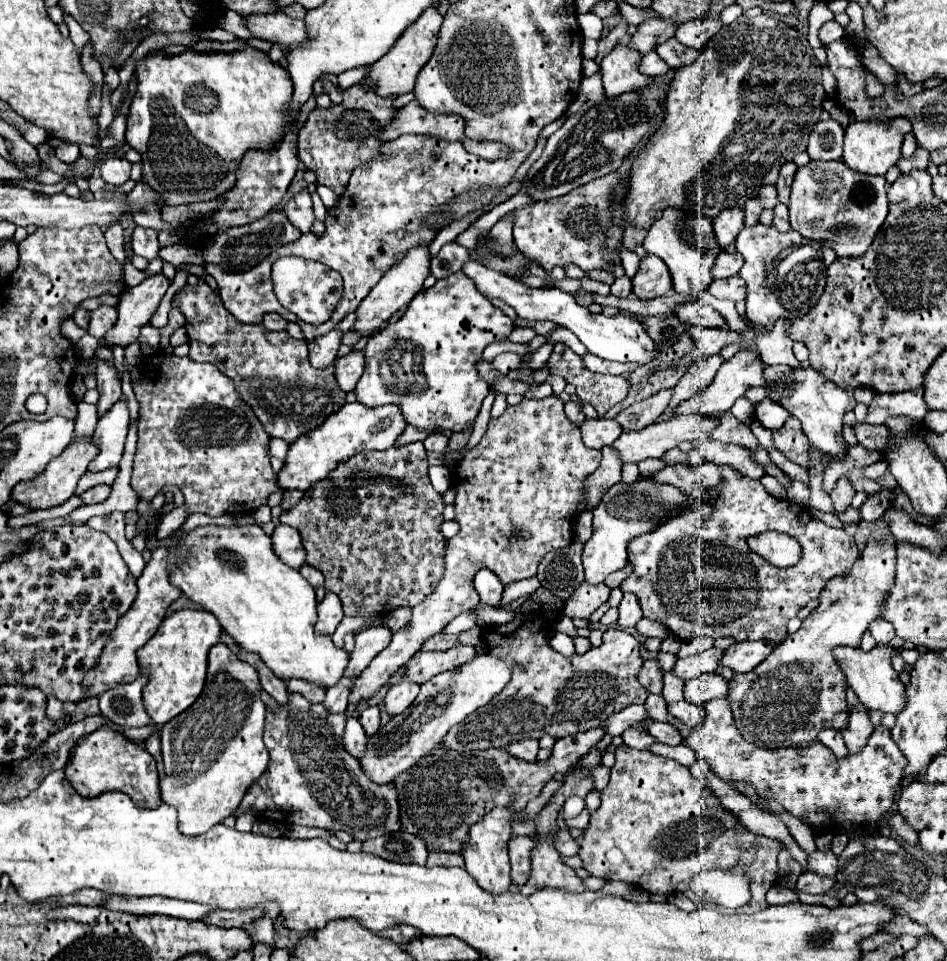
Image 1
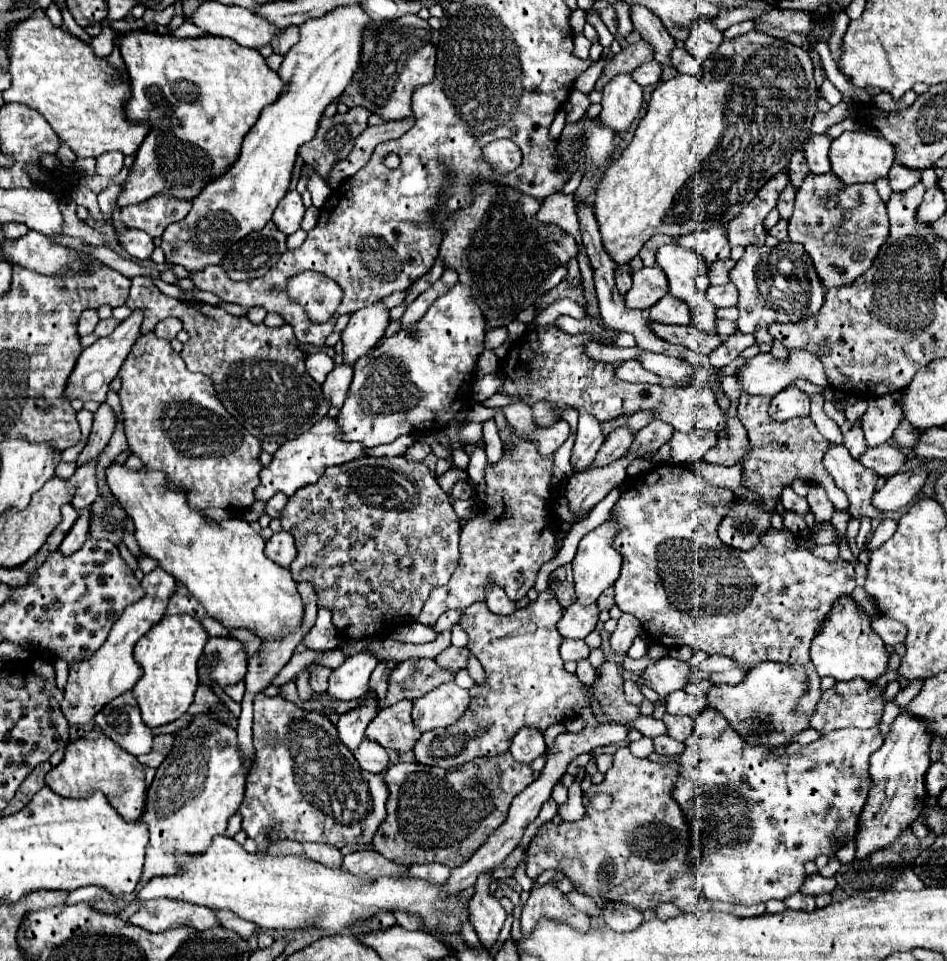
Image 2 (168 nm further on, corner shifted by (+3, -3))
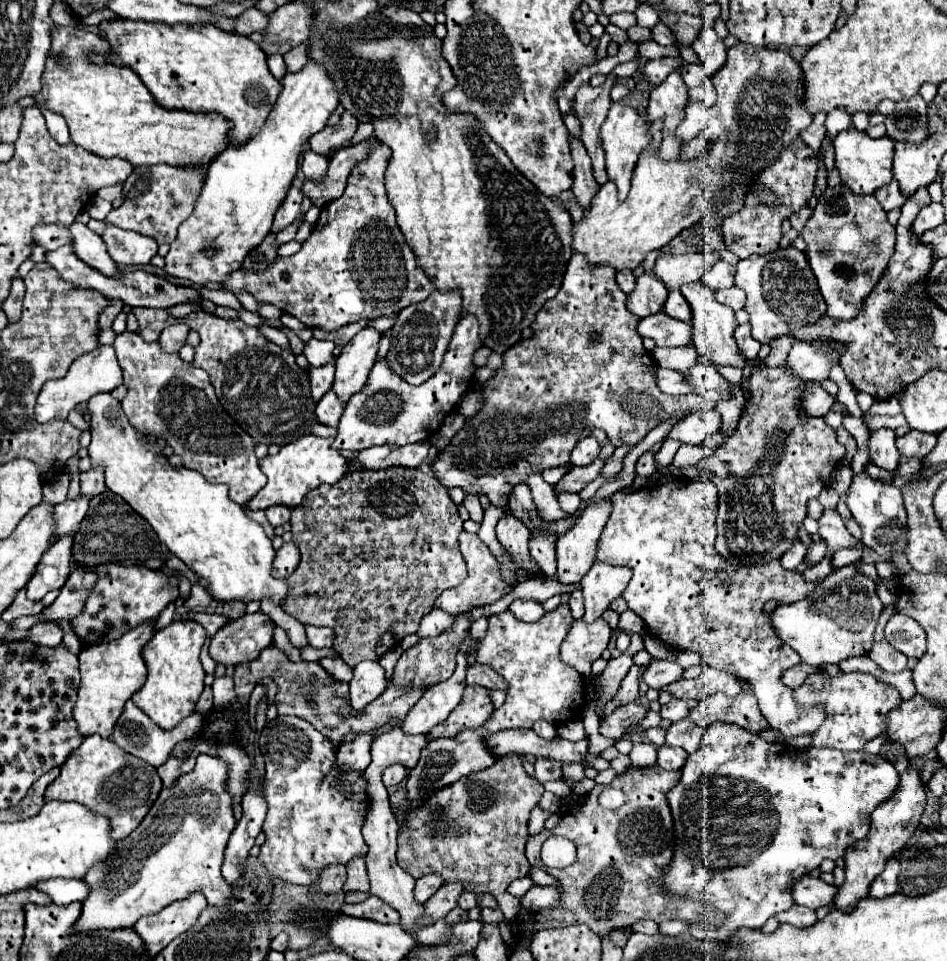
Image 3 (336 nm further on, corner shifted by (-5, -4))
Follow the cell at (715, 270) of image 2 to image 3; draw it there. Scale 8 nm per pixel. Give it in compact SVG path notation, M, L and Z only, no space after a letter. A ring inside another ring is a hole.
M718 260L718 264L714 264L714 268L708 268L706 274L702 276L702 284L706 284L712 290L720 290L720 288L730 288L734 286L734 274L736 274L736 266Z

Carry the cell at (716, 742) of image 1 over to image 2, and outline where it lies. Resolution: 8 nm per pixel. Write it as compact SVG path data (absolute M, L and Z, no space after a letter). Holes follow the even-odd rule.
M702 709L696 717L696 727L694 733L686 739L686 749L682 753L682 775L680 781L674 789L674 799L680 803L680 807L684 809L692 833L696 837L700 837L700 843L696 841L694 849L692 849L692 871L696 873L698 881L704 887L704 895L710 901L728 901L728 903L740 903L740 905L754 905L754 903L764 903L768 899L786 899L788 895L796 893L804 879L804 863L808 859L814 859L816 855L834 855L840 847L844 847L846 843L850 843L858 829L860 829L860 813L866 805L868 799L868 791L870 791L870 765L868 759L870 755L884 743L882 731L878 727L872 729L856 729L856 727L848 727L848 729L840 729L840 731L832 731L830 735L820 737L818 741L810 743L810 745L798 745L798 743L790 743L790 745L782 745L782 747L772 747L772 745L748 745L742 737L738 737L732 727L726 723L726 719L718 713L718 711L710 711L710 709Z

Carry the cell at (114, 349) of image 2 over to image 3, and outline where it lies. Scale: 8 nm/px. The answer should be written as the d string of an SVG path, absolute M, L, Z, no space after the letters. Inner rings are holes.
M100 346L92 352L88 352L86 356L74 360L74 364L70 366L70 370L64 378L50 380L42 386L42 390L38 394L38 400L36 400L36 406L34 406L34 416L36 416L38 424L44 424L44 422L54 420L54 418L56 420L66 420L68 412L74 410L78 404L84 404L94 394L112 392L120 384L122 384L122 368L118 364L114 348L112 346Z

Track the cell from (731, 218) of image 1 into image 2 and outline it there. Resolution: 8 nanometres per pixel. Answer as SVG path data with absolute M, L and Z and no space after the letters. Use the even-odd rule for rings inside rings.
M710 227L710 229L694 231L694 233L682 235L678 243L682 247L690 247L692 251L696 251L702 259L706 259L706 263L714 263L714 261L730 257L726 227Z

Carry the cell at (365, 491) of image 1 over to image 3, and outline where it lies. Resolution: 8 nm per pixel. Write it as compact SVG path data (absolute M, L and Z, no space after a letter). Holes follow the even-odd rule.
M416 468L346 474L338 484L308 492L302 504L292 510L290 524L294 544L300 550L300 564L286 578L290 592L280 606L302 624L332 628L336 636L332 648L348 666L362 660L380 660L404 636L418 630L422 616L434 608L434 600L444 590L462 584L466 578L466 562L458 548L458 534L462 532L458 508L434 476Z

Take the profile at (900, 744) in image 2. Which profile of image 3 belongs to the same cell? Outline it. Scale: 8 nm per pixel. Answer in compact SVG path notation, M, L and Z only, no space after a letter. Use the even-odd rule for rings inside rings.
M908 768L904 774L900 774L900 786L894 792L894 796L872 812L872 824L870 824L868 836L848 848L846 858L844 858L844 882L838 886L838 892L832 900L836 910L846 912L846 908L854 908L858 900L868 898L870 884L874 882L876 876L882 874L886 860L898 854L906 846L906 842L912 838L914 830L920 824L924 806L926 806L926 792L924 792L920 774L916 768Z

